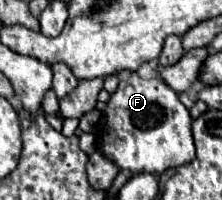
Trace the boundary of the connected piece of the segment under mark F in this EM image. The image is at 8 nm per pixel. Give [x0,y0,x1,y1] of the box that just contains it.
[101,72,195,174]

